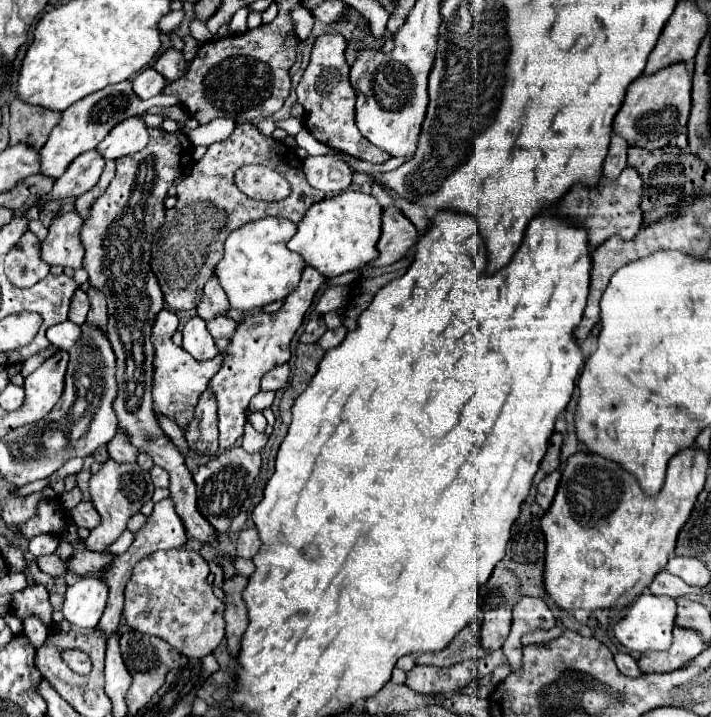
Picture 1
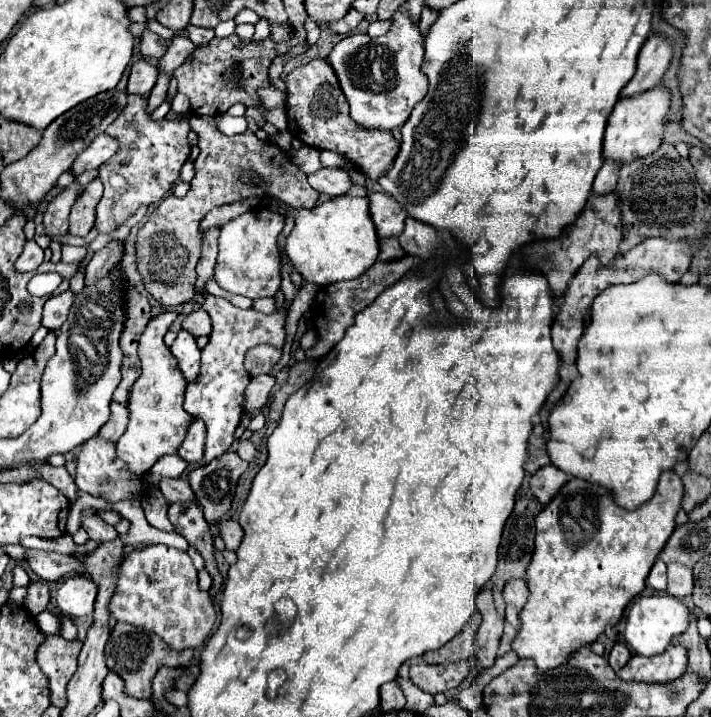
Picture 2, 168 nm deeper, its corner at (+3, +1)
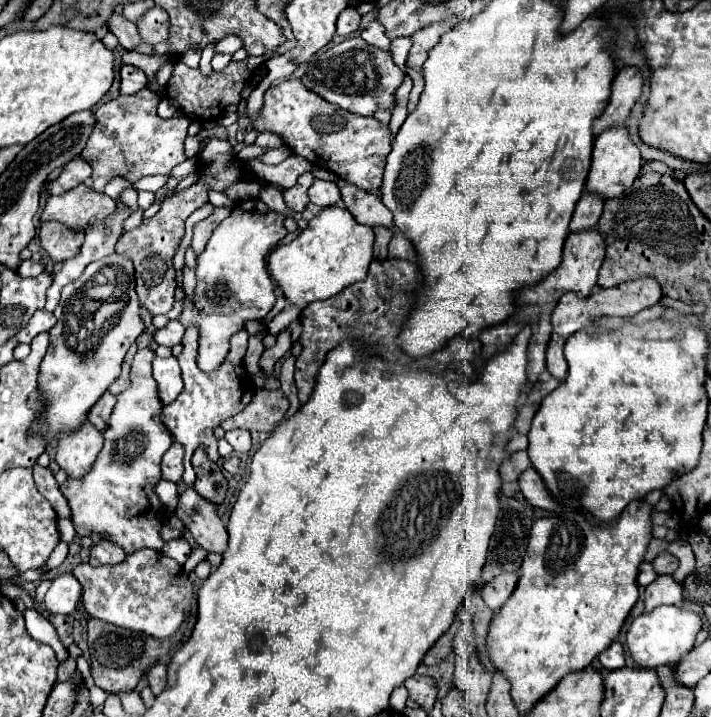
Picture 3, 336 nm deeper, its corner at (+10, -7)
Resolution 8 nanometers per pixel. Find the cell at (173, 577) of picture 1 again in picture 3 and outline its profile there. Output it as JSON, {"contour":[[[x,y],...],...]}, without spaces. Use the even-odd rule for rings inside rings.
{"contour":[[[144,548],[140,552],[126,556],[126,560],[116,564],[116,566],[92,568],[90,564],[80,564],[74,568],[74,576],[82,584],[82,590],[84,590],[82,602],[84,602],[84,608],[86,608],[90,618],[98,618],[98,620],[110,622],[114,626],[128,628],[132,632],[142,632],[142,634],[148,634],[156,640],[172,638],[182,628],[182,624],[190,620],[190,608],[192,608],[192,600],[196,596],[194,584],[190,582],[188,574],[182,570],[182,566],[176,560],[164,556],[158,550]]]}

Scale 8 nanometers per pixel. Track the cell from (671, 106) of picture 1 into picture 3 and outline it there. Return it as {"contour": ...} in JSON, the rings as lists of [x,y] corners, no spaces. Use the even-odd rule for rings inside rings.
{"contour":[[[624,126],[608,128],[602,134],[598,134],[596,140],[594,140],[592,168],[590,168],[590,174],[588,174],[588,180],[586,180],[586,190],[596,192],[596,194],[600,194],[604,198],[620,196],[620,192],[624,192],[628,186],[632,186],[632,182],[640,174],[640,168],[642,168],[640,150],[630,140],[628,128],[624,128]]]}

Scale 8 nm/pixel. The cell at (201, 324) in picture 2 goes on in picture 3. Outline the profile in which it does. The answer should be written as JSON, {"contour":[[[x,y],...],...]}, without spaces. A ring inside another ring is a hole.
{"contour":[[[170,320],[162,330],[156,330],[154,334],[154,340],[158,344],[164,344],[164,346],[176,346],[182,342],[182,336],[184,336],[184,326],[180,324],[180,320]]]}

